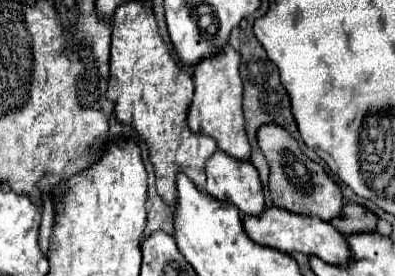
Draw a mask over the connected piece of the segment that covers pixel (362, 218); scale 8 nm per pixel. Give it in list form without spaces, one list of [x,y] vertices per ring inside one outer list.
[[[357,202],[345,204],[341,216],[337,216],[331,224],[345,236],[357,234],[357,232],[377,232],[377,220],[379,216],[365,206],[359,206]]]

